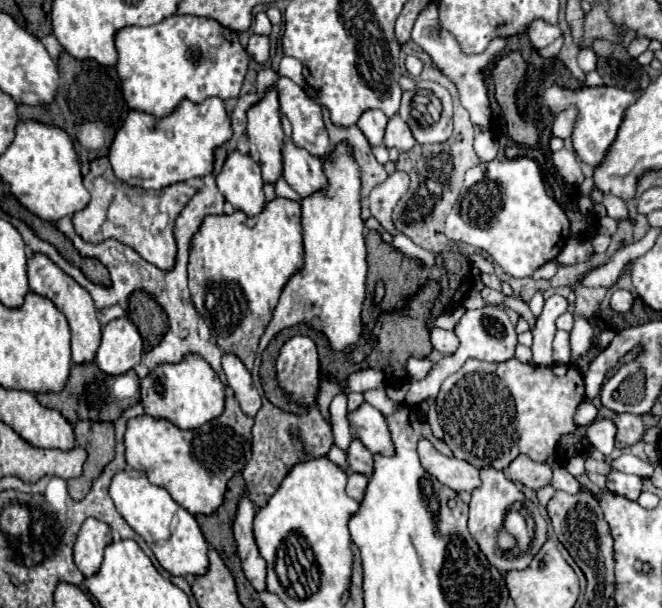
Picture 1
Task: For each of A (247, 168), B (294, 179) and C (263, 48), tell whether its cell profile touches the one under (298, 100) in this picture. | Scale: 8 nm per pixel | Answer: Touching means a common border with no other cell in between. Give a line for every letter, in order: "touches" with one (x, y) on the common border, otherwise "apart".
A: apart
B: touches (305, 150)
C: apart

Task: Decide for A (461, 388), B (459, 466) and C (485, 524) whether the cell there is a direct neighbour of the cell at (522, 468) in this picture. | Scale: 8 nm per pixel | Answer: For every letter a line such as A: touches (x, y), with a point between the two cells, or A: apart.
A: touches (527, 456)
B: apart
C: touches (509, 477)

